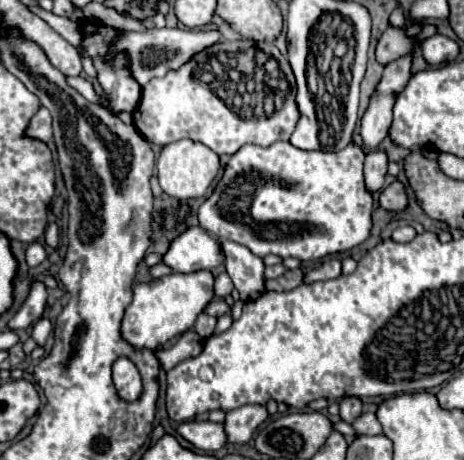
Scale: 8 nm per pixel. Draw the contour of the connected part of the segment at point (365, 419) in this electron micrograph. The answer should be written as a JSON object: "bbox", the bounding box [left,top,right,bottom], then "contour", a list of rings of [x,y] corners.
{"bbox":[351,412,381,436],"contour":[[[367,412],[367,414],[361,414],[359,418],[355,418],[351,422],[351,426],[355,428],[357,434],[369,434],[369,436],[375,436],[375,434],[381,434],[381,424],[377,420],[377,416],[373,412]]]}

